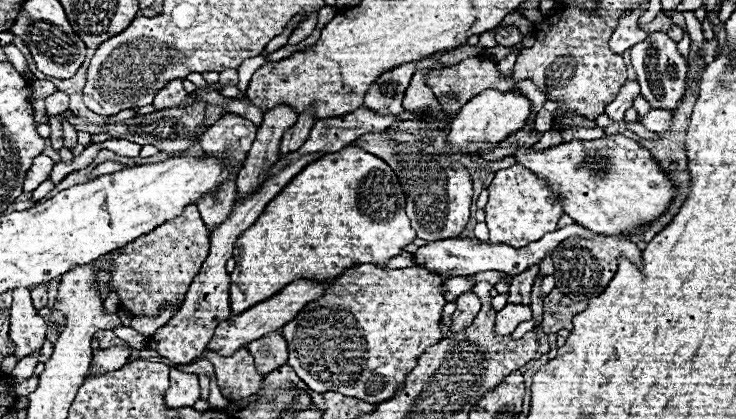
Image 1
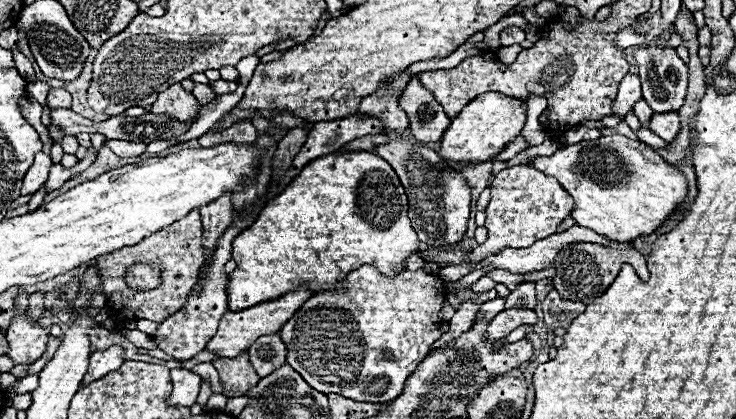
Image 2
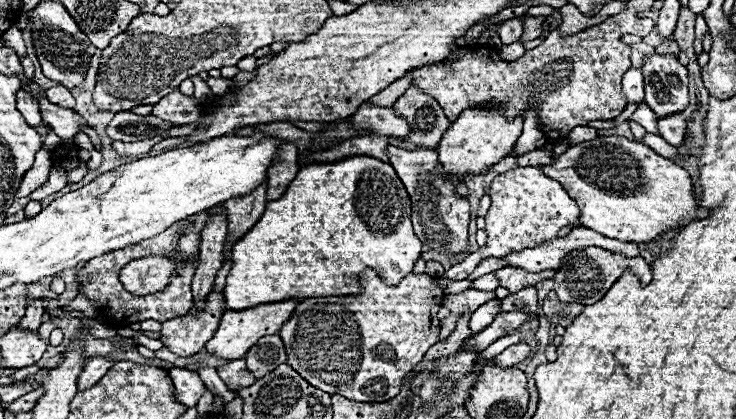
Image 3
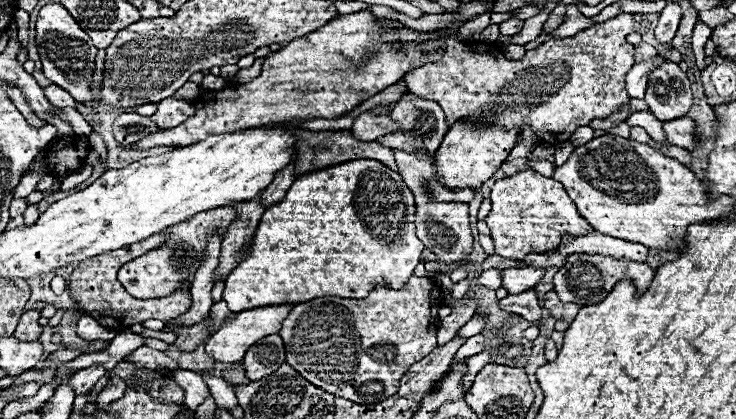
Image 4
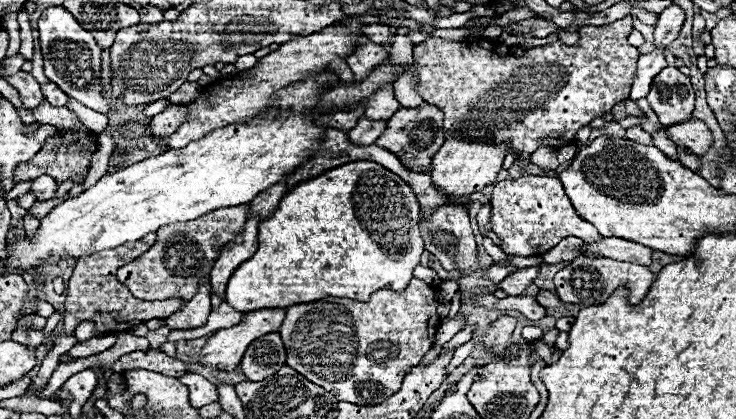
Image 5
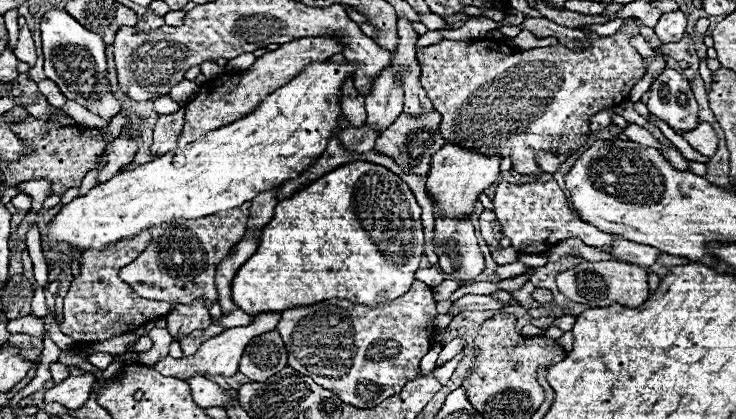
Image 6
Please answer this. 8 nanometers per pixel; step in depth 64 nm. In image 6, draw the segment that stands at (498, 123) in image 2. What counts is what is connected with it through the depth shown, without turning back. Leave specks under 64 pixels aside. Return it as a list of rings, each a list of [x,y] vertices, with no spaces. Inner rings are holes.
[[[446,144],[438,152],[434,152],[430,162],[430,172],[426,178],[426,192],[436,204],[436,214],[450,218],[472,216],[478,196],[496,180],[498,166],[500,166],[500,156],[482,156],[478,152],[454,144]]]

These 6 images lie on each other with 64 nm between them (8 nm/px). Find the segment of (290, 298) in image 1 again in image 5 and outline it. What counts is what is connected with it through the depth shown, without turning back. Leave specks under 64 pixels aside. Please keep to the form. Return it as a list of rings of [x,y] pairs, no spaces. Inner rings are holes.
[[[284,308],[248,312],[240,324],[218,330],[214,336],[210,336],[210,340],[200,350],[200,364],[224,372],[236,370],[244,350],[248,348],[248,342],[260,338],[260,334],[278,330],[284,314]]]

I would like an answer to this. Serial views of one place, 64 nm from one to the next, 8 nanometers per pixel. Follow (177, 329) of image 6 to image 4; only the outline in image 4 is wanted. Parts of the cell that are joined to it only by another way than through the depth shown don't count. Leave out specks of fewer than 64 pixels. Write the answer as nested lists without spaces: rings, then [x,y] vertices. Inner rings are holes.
[[[212,236],[208,240],[208,248],[206,248],[206,256],[204,262],[200,266],[200,270],[196,272],[196,278],[192,280],[192,306],[188,308],[188,312],[172,318],[170,324],[176,326],[192,326],[198,324],[200,320],[204,320],[210,314],[210,306],[212,306],[212,298],[210,298],[210,290],[214,286],[214,270],[218,266],[218,258],[220,258],[220,242],[222,236]]]

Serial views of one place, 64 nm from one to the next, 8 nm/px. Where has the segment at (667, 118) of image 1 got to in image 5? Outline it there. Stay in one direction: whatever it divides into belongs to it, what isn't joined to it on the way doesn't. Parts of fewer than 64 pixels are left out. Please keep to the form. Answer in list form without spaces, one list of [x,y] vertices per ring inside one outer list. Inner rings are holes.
[[[688,120],[684,124],[668,126],[668,132],[674,142],[684,144],[688,150],[692,150],[698,156],[704,156],[714,142],[712,132],[702,120]]]

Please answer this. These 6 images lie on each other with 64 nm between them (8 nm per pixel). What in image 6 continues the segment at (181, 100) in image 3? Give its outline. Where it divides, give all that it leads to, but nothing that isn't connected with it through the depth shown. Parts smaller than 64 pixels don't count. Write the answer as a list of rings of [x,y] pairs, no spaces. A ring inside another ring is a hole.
[[[178,110],[174,114],[162,114],[154,126],[154,142],[152,142],[152,156],[158,158],[160,154],[166,154],[168,150],[176,150],[178,136],[184,128],[184,110]]]

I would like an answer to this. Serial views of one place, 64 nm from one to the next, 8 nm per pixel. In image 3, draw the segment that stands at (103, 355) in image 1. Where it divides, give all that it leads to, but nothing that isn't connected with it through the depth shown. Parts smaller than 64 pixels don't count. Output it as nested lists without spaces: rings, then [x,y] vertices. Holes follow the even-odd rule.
[[[94,356],[86,368],[82,370],[82,376],[78,378],[78,390],[84,390],[84,388],[92,388],[94,382],[98,382],[110,368],[114,365],[114,360],[110,356]]]

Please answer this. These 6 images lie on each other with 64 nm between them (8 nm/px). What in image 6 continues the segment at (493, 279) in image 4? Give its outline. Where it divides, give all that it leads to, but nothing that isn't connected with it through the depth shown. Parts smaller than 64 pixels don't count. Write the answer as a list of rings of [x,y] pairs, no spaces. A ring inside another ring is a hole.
[[[512,262],[512,264],[506,264],[506,266],[498,266],[496,268],[496,274],[500,276],[500,280],[506,280],[506,278],[514,278],[514,276],[520,276],[520,274],[526,274],[530,268],[522,262]]]

